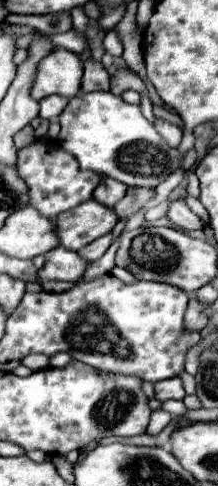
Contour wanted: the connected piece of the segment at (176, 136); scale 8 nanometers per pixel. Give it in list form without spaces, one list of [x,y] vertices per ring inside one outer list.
[[[158,117],[154,121],[154,127],[166,139],[166,143],[170,143],[170,147],[178,147],[178,143],[182,139],[182,131],[178,127],[174,127],[172,123],[168,123],[164,119],[158,119]]]

